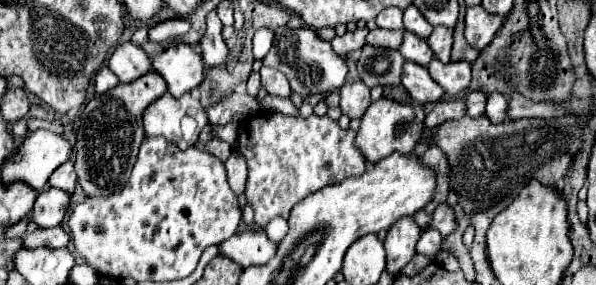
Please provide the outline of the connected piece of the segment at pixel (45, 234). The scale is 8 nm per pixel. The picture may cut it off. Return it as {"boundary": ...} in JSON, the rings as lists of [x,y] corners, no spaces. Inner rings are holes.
{"boundary":[[[61,226],[55,228],[35,228],[33,232],[23,236],[23,248],[67,248],[69,234],[61,230]]]}

